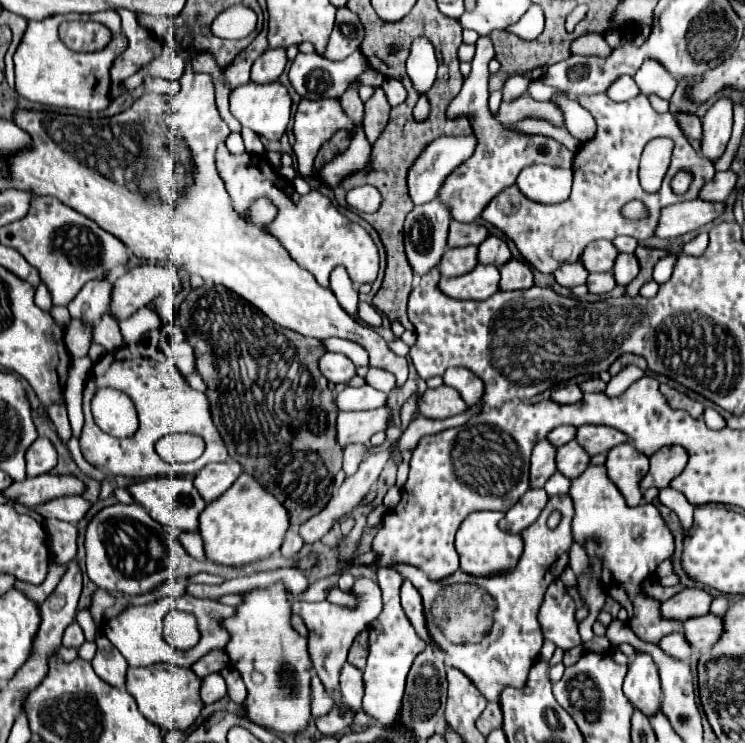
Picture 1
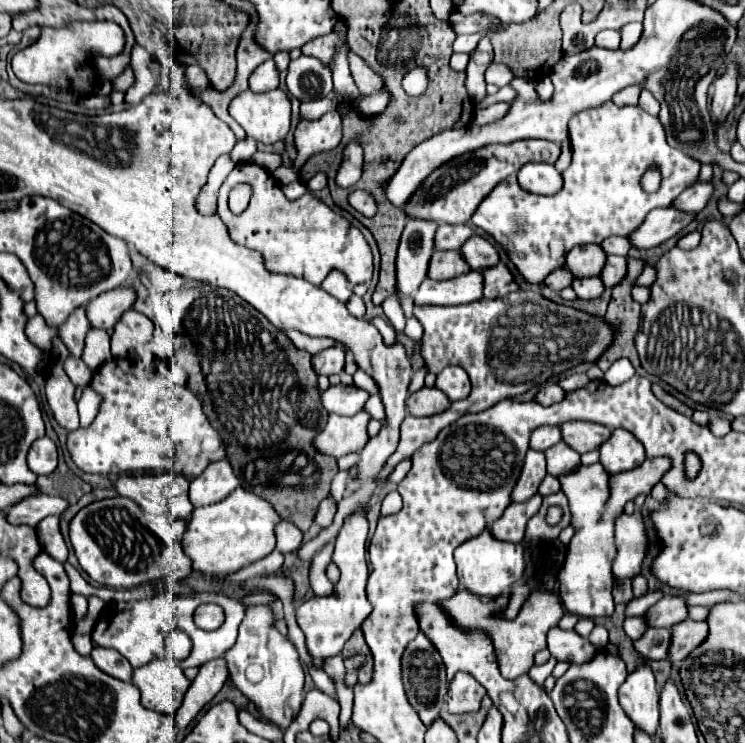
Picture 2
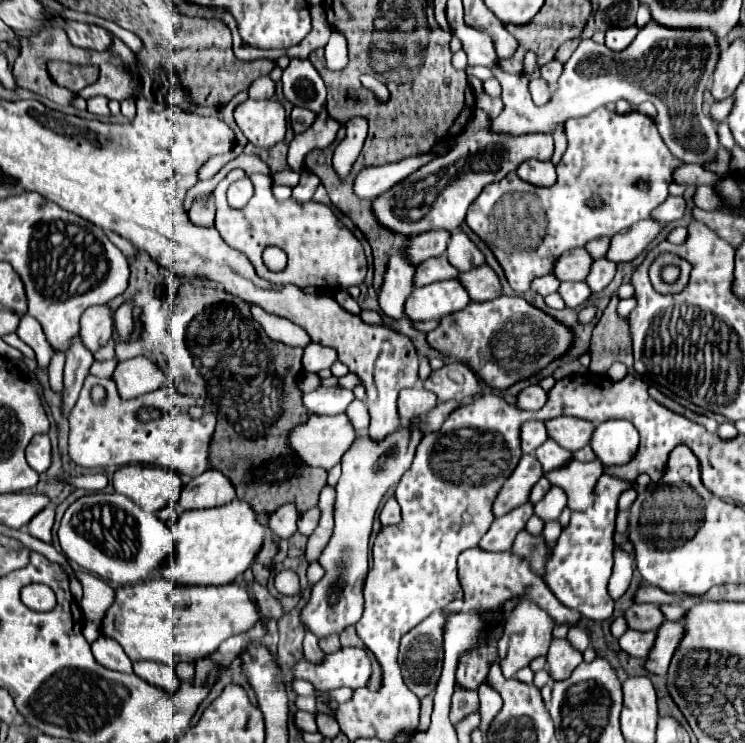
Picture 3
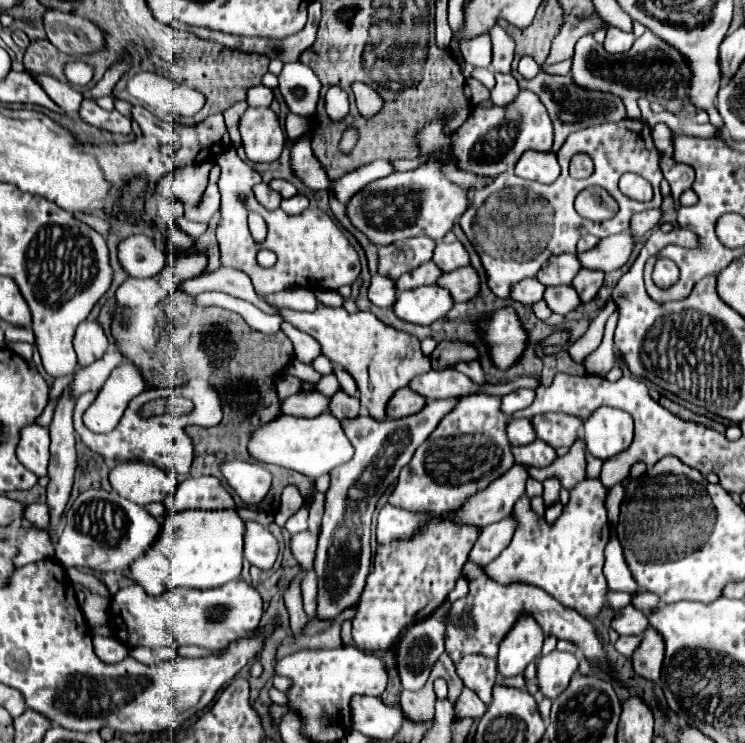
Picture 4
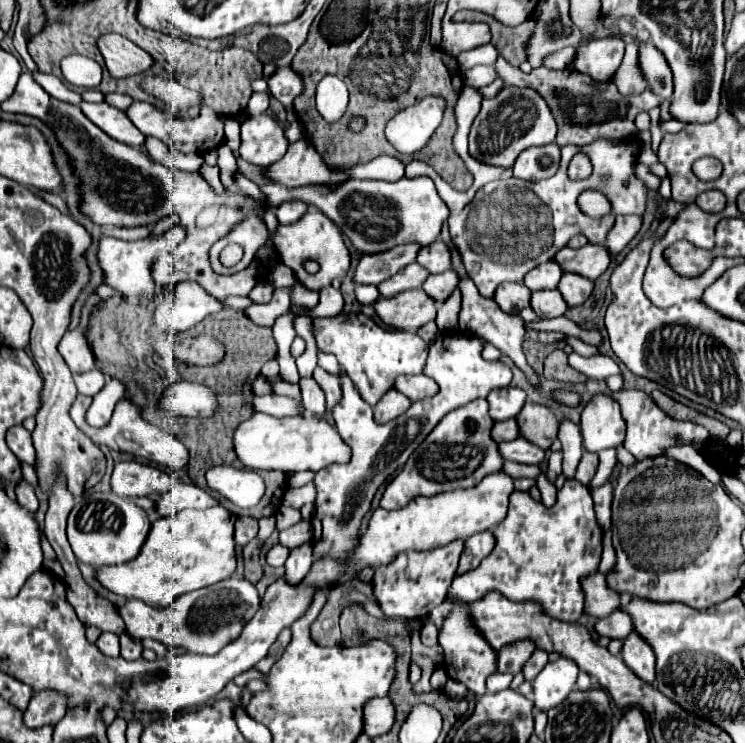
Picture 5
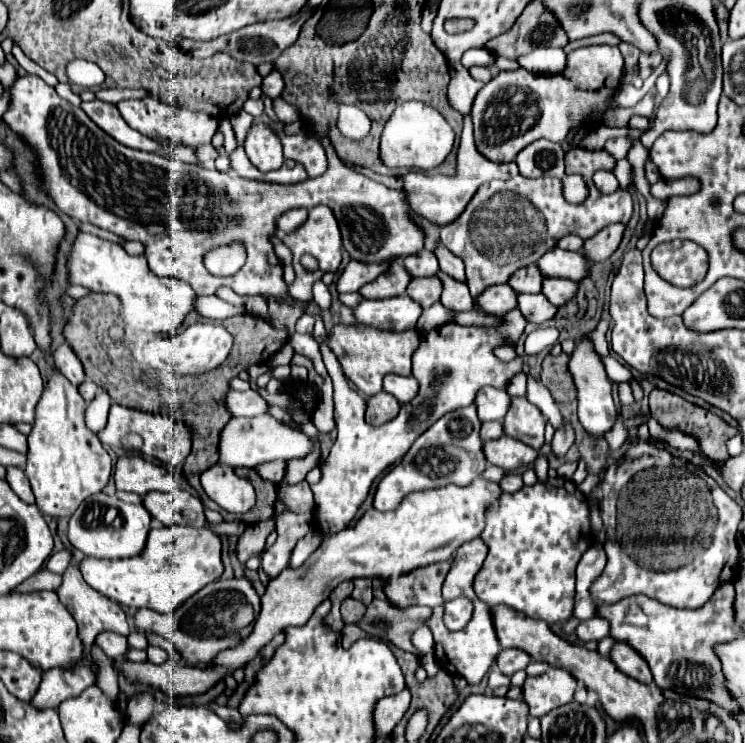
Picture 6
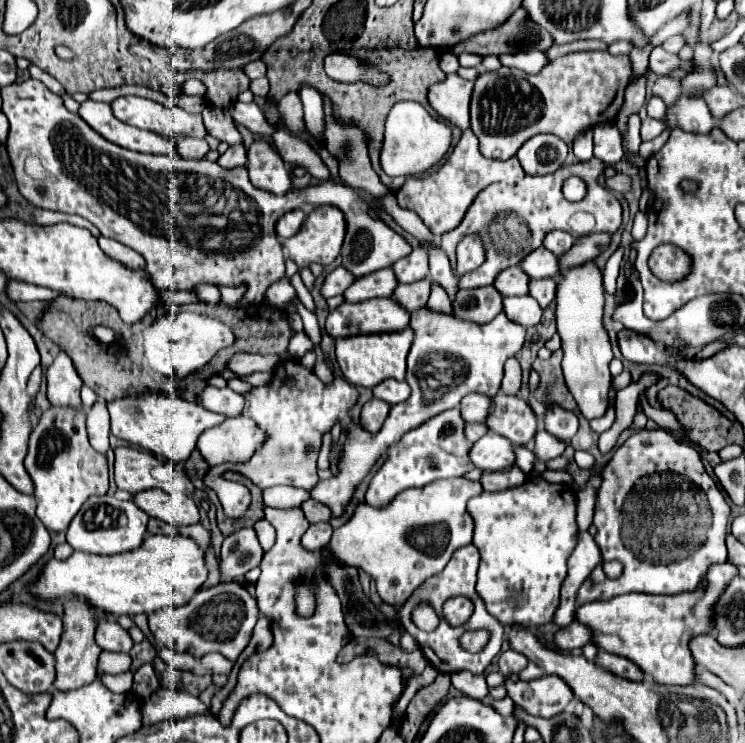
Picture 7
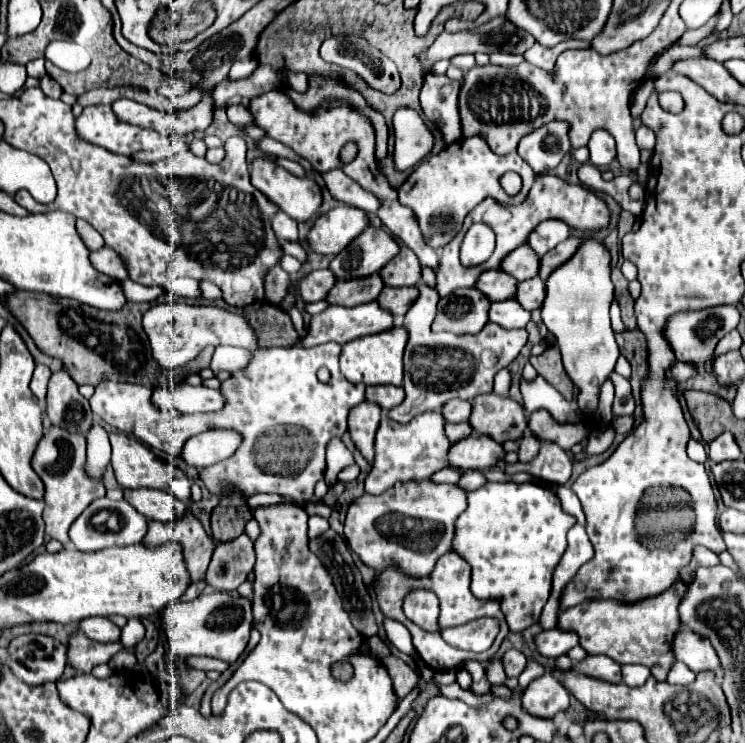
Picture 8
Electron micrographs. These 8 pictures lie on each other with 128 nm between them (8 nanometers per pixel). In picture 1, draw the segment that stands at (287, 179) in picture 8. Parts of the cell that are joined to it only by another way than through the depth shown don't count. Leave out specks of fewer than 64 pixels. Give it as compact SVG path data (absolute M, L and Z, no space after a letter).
M248 82L240 88L236 88L230 94L230 112L232 116L244 126L254 130L258 136L264 136L268 140L280 140L282 134L288 128L288 120L290 120L290 94L286 90L286 86L282 86L280 82L272 82L272 84L254 84Z

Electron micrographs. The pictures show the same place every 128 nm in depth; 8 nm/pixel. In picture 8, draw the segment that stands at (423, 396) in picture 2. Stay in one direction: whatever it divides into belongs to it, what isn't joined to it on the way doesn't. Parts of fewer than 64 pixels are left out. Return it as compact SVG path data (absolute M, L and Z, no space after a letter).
M362 402L354 406L348 414L348 432L354 446L362 452L368 464L374 462L374 434L380 422L382 408L372 402Z

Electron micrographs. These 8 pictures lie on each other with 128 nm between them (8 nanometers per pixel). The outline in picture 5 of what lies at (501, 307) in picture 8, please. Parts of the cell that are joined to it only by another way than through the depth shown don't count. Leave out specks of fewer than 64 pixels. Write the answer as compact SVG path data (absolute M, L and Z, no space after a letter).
M558 290L532 292L530 306L536 312L536 316L540 316L540 318L558 318L558 316L562 316L568 310L568 306L562 300Z

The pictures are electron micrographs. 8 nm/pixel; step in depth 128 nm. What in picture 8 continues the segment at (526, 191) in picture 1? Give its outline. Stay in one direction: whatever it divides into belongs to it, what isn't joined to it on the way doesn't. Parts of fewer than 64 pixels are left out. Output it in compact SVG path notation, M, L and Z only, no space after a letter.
M546 122L520 140L518 154L532 166L536 174L540 174L546 168L556 168L558 162L570 152L570 148L568 124Z

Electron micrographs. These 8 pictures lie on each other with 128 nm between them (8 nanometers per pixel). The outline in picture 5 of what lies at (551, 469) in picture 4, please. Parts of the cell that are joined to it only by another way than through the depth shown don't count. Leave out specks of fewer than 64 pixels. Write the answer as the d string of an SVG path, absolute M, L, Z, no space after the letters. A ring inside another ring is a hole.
M566 416L560 418L558 440L562 442L564 448L564 476L574 478L576 466L582 456L582 434L580 428L574 422L570 422ZM505 461L501 469L504 473L512 478L533 478L542 473L542 469L538 465L518 464L511 461Z

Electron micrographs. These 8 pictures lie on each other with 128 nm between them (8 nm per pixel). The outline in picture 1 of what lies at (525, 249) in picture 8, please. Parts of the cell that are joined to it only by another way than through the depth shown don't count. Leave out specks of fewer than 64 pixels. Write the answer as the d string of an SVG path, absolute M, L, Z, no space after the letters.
M690 200L666 206L660 212L660 222L654 230L656 238L678 238L692 230L698 230L706 222L714 220L724 212L724 204Z

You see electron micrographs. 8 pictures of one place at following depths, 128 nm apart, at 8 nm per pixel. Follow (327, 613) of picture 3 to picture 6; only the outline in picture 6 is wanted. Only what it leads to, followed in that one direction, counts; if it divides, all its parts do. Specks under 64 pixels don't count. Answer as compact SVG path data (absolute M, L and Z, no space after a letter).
M510 310L508 314L500 316L500 320L500 326L444 324L432 330L422 330L420 346L412 356L412 376L420 382L420 390L416 398L412 398L412 402L402 404L396 418L388 420L378 428L366 422L366 401L354 390L350 390L348 380L344 378L342 368L328 344L320 344L322 360L334 382L334 420L338 430L338 438L328 458L320 464L322 480L310 486L316 502L314 518L324 536L348 526L348 522L354 518L360 504L368 496L372 482L384 472L384 468L388 468L394 462L400 462L412 446L412 442L438 418L456 408L470 406L474 402L476 392L484 386L504 388L508 380L516 372L520 372L520 362L502 362L496 358L494 350L498 346L516 344L524 334L526 318L520 314L520 310Z

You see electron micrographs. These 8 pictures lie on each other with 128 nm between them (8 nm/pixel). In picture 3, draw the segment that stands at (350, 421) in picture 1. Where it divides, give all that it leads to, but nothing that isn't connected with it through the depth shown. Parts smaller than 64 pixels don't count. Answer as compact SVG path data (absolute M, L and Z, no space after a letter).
M346 414L310 416L308 422L304 422L300 426L294 426L288 432L288 446L290 446L290 450L294 450L294 456L300 458L300 462L308 464L310 468L330 470L336 464L340 464L340 458L350 448L354 438L356 438L356 432L354 432L354 428L352 428L352 424L350 424Z

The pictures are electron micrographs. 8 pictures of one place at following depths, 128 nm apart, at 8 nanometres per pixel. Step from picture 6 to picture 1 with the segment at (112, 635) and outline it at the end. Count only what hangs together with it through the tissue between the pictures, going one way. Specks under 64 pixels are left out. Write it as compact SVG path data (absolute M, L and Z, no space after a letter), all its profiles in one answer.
M102 634L96 636L96 644L98 644L98 650L96 650L96 656L92 660L94 672L104 682L124 690L124 678L126 678L128 662L124 662L124 656Z

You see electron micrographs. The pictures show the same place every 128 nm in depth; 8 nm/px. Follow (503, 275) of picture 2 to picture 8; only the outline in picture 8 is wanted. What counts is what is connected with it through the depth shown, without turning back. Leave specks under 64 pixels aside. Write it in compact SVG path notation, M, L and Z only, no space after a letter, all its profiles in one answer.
M412 286L412 288L384 288L378 296L378 304L380 308L388 310L390 314L394 316L404 316L408 312L408 308L412 306L412 302L416 300L418 296L418 290Z

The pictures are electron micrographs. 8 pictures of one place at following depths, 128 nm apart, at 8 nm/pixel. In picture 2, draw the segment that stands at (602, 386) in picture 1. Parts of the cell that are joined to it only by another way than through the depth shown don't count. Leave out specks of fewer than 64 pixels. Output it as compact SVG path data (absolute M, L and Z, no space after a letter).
M568 373L565 377L562 377L558 380L557 384L562 387L565 391L572 391L578 388L585 386L590 379L587 377L586 373Z

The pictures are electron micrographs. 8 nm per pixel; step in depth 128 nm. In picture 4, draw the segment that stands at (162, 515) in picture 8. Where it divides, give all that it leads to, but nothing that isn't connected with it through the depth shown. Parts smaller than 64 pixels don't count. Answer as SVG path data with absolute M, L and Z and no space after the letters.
M202 476L202 478L186 478L176 494L164 500L170 512L182 512L188 508L202 508L202 510L236 509L243 520L256 520L257 512L248 508L238 508L232 496L222 488L218 478Z

